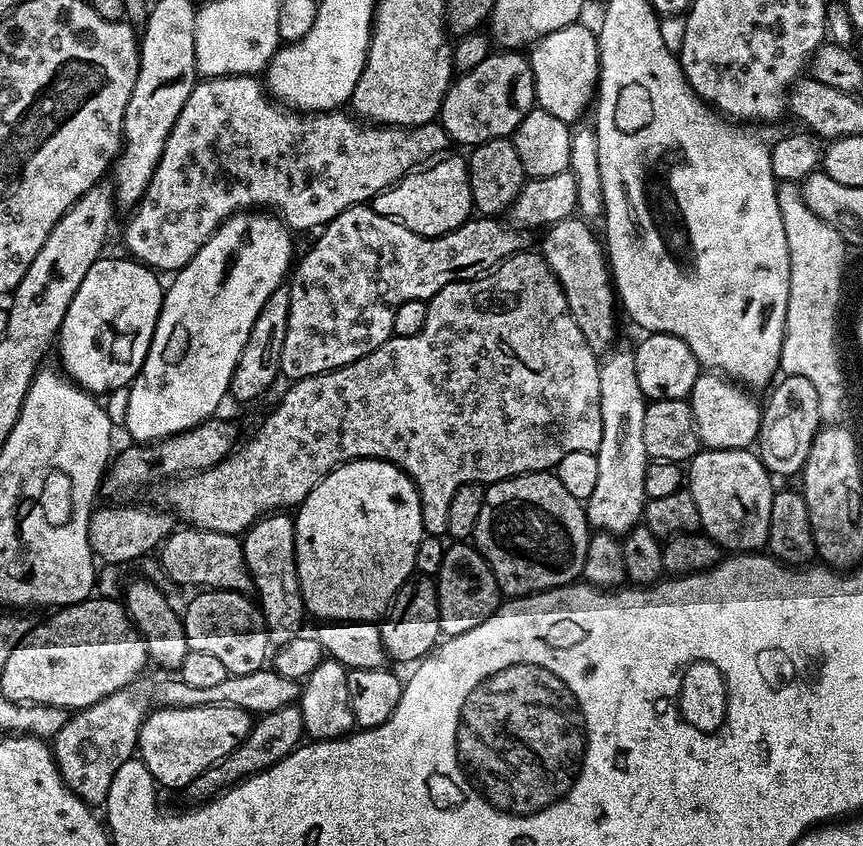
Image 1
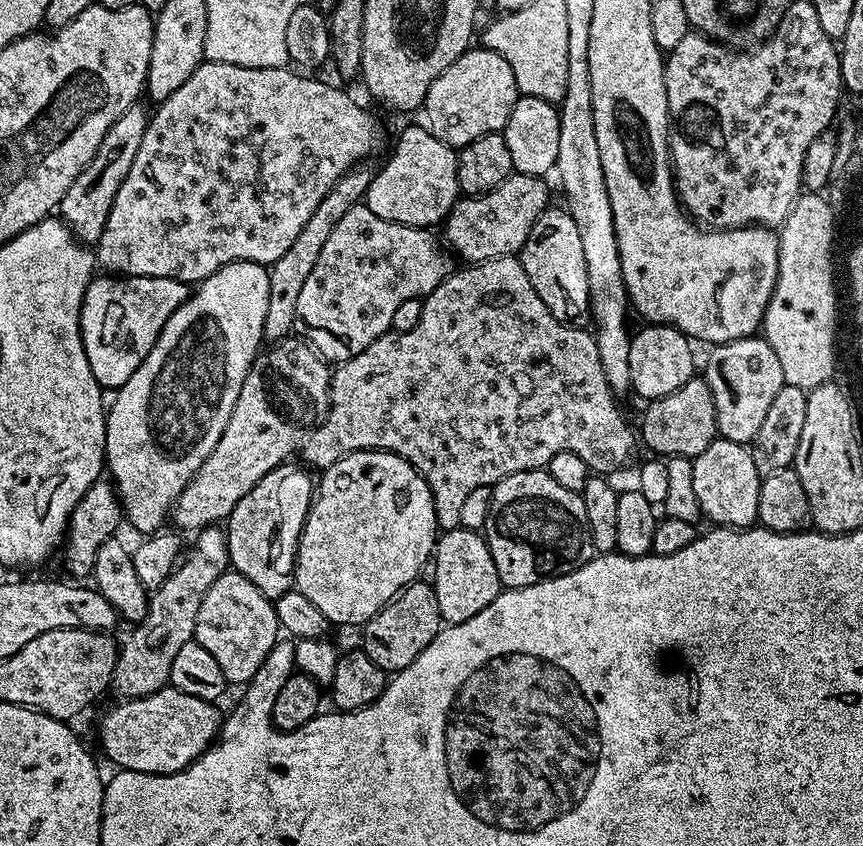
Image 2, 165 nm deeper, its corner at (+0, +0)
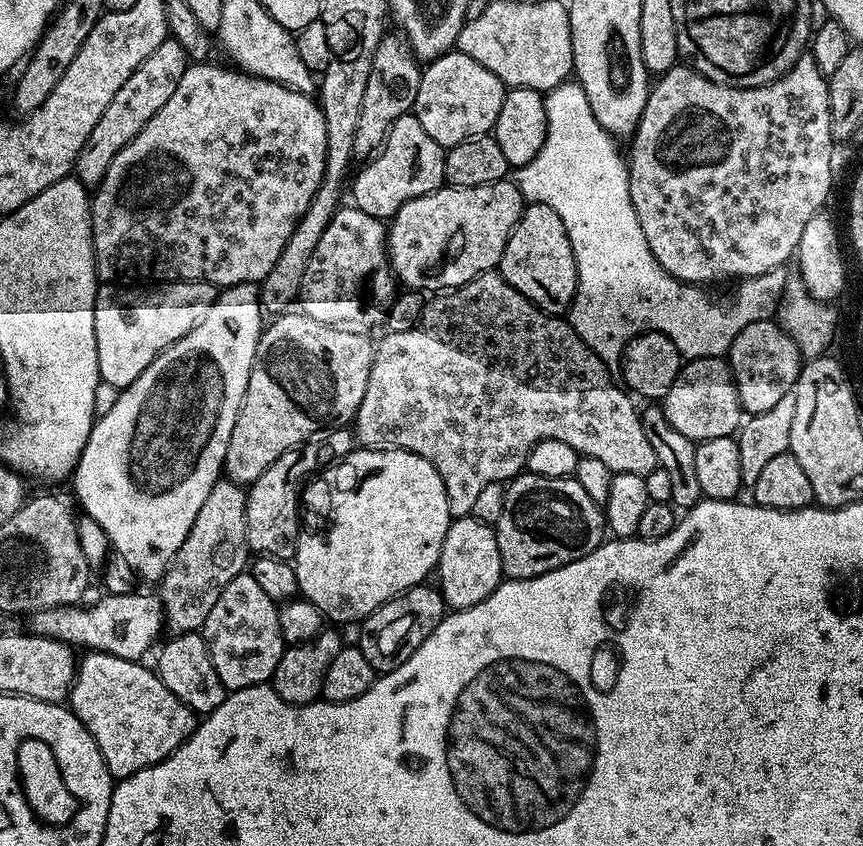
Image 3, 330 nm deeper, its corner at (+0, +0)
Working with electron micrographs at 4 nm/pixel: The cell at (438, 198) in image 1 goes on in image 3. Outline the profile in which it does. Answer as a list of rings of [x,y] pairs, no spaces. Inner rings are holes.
[[[415,114],[398,118],[384,139],[383,148],[361,167],[365,168],[357,174],[356,181],[355,176],[351,181],[351,203],[366,214],[384,218],[408,200],[436,191],[445,183],[444,153],[445,149],[422,130],[422,122],[418,122]]]

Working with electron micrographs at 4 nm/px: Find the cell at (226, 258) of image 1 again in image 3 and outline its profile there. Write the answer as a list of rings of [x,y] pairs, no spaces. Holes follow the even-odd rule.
[[[236,284],[232,288],[225,288],[217,295],[216,301],[210,306],[206,318],[190,330],[178,342],[174,342],[169,348],[163,348],[159,354],[130,382],[128,388],[119,389],[117,402],[106,414],[98,416],[90,430],[90,438],[82,450],[80,460],[76,464],[76,470],[70,477],[71,491],[77,505],[82,509],[83,515],[94,522],[98,522],[102,530],[108,536],[108,543],[113,549],[120,551],[120,556],[137,572],[140,576],[149,576],[153,582],[159,581],[169,565],[169,561],[175,555],[179,547],[186,541],[190,534],[190,528],[194,526],[194,518],[198,515],[203,502],[206,501],[210,490],[215,486],[216,481],[221,479],[222,469],[224,468],[224,459],[226,458],[226,446],[230,442],[230,434],[234,430],[234,422],[238,410],[242,406],[242,398],[246,394],[246,386],[250,382],[250,370],[254,366],[254,354],[258,350],[260,333],[265,327],[266,320],[260,317],[262,305],[260,303],[260,290],[254,284]]]

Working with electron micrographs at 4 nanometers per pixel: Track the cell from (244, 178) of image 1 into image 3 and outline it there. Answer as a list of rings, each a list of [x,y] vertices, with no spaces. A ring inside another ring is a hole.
[[[189,63],[166,106],[162,106],[162,110],[158,110],[158,114],[154,114],[146,126],[142,126],[131,142],[114,154],[114,162],[110,162],[102,182],[96,185],[90,200],[92,249],[96,255],[96,274],[101,281],[116,280],[119,276],[136,280],[141,276],[144,280],[156,280],[152,282],[206,282],[220,290],[236,284],[259,285],[266,274],[270,274],[274,262],[278,262],[280,245],[287,242],[302,214],[306,214],[326,170],[326,118],[319,103],[309,93],[283,88],[273,80],[262,80],[259,76],[250,76],[231,67],[219,68],[212,63]]]

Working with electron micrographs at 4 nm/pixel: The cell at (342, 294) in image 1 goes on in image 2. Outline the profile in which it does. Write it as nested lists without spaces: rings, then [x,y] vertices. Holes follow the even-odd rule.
[[[367,203],[356,204],[330,230],[330,238],[326,238],[326,246],[322,246],[322,254],[302,286],[295,331],[333,365],[362,354],[366,346],[392,328],[394,313],[402,302],[428,296],[449,275],[445,249],[432,234],[378,218]]]

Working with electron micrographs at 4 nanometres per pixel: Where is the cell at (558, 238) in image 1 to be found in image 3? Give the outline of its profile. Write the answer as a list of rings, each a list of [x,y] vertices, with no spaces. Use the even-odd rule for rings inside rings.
[[[528,204],[525,209],[507,233],[498,265],[500,277],[535,308],[541,308],[549,316],[563,317],[576,297],[576,259],[566,226],[562,226],[562,218],[558,218],[550,206]]]

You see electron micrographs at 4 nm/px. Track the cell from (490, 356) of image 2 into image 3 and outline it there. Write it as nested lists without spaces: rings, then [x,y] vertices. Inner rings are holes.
[[[499,271],[483,272],[461,288],[436,294],[424,305],[422,319],[417,327],[401,332],[388,332],[376,344],[374,362],[370,366],[370,382],[366,382],[366,394],[362,398],[362,406],[358,406],[354,421],[354,440],[360,448],[401,448],[403,452],[413,452],[430,462],[434,470],[442,478],[448,495],[448,505],[453,518],[469,515],[479,492],[491,484],[504,484],[525,471],[530,450],[543,440],[566,442],[566,446],[574,446],[581,457],[597,459],[609,467],[612,473],[638,474],[646,477],[658,467],[654,446],[646,439],[646,430],[640,421],[641,413],[632,405],[633,397],[619,383],[615,384],[613,373],[598,358],[591,348],[582,342],[582,338],[572,329],[567,319],[549,316],[541,308],[535,308],[526,297],[518,294],[514,286],[510,286],[500,277]]]

